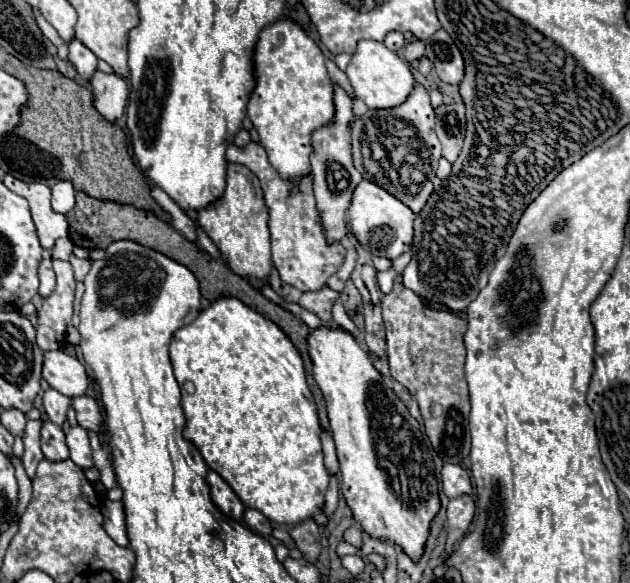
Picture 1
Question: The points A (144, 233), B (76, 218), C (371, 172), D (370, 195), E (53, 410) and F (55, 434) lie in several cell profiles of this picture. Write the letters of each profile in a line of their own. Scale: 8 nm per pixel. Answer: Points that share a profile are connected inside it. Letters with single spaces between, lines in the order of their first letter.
A B
C
D
E
F

